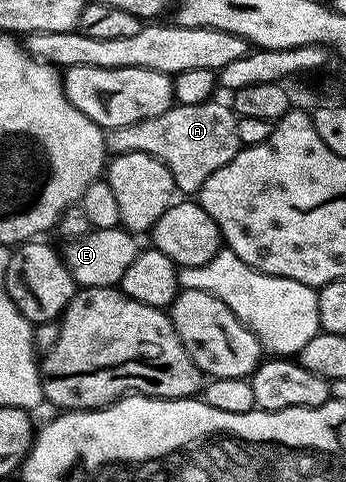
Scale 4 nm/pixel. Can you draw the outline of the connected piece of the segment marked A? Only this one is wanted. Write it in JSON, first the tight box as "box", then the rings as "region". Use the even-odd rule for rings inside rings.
{"box":[101,99,237,194],"region":[[[184,99],[182,104],[173,106],[173,110],[165,110],[161,114],[133,118],[129,122],[104,123],[101,127],[102,153],[107,162],[115,160],[118,156],[138,154],[150,156],[157,161],[169,174],[172,189],[179,194],[202,193],[207,179],[217,171],[222,164],[233,158],[237,141],[235,136],[236,113],[231,113],[232,105],[223,104],[222,99],[210,100],[209,102],[197,102],[196,100]]]}

